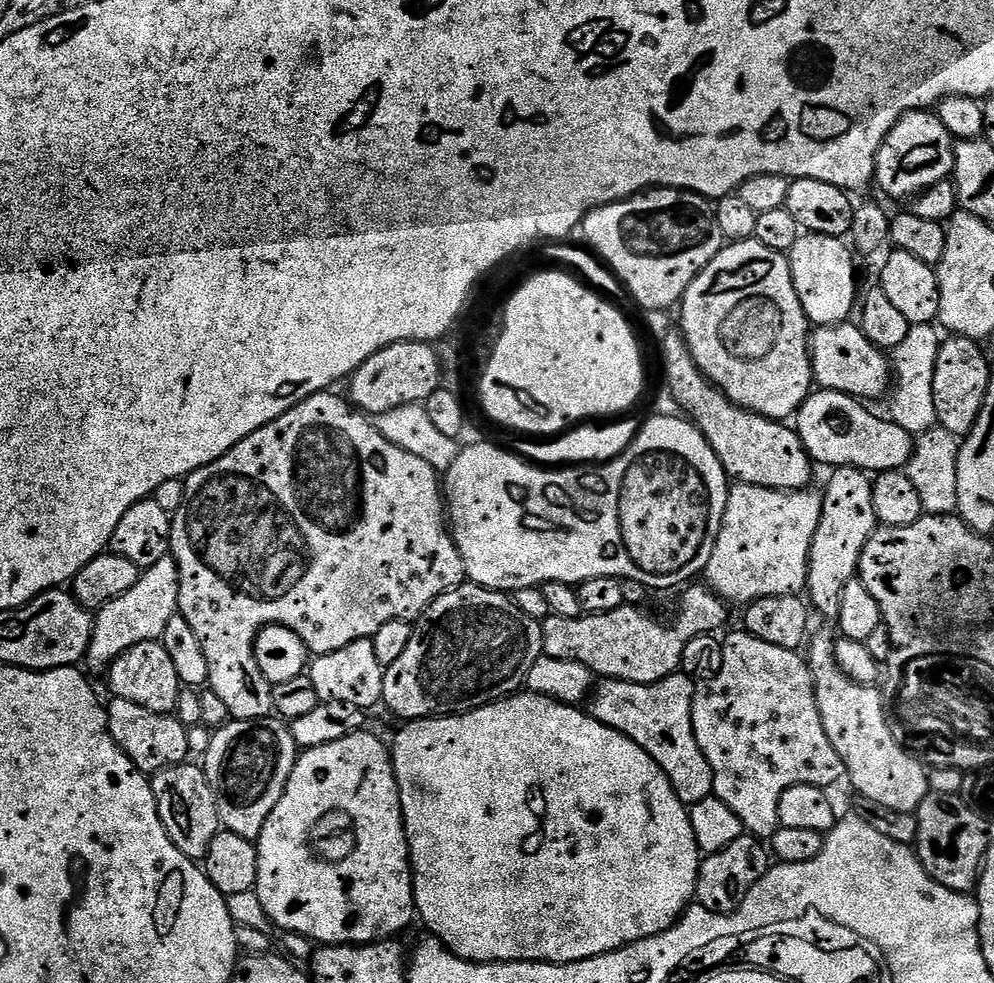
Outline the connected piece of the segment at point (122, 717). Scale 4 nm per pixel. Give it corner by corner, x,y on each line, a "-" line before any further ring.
115,698
109,699
108,729
114,742
134,762
139,772
155,774
185,763
190,756
188,729
173,713
158,714
154,710
146,710
146,706
138,706
135,702
126,702

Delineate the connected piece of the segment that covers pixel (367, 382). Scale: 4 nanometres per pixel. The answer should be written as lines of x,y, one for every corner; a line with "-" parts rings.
403,340
400,344
391,344
382,350
378,350
378,354
374,354
361,368
357,368
347,381
347,384
349,383
347,395
350,397
351,403
361,412
378,417
392,413
395,408
416,406
421,402
428,401
430,394
434,394
442,384
442,380
440,380
440,360
436,357
436,352
432,348
435,347
428,342

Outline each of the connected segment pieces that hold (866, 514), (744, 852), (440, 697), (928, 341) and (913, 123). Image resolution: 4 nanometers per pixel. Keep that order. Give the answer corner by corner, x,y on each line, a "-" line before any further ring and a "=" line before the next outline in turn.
838,468
831,475
828,485
822,488
824,505
810,546
806,589
811,607
828,618
840,613
842,590
846,590
846,582
857,579
862,550
878,527
874,514
873,477
860,468
=
743,835
734,838
726,850
709,852
700,861
700,873
696,879
695,903
699,907
729,916
737,912
750,890
758,886
770,867
770,852
755,836
=
471,582
459,584
454,590
450,590
446,594
439,596
420,615
420,619
415,621
412,637
409,644
406,645
406,650
402,650
402,655
398,657
398,662
394,662
388,668
385,668
383,707
388,707
400,719
400,722
411,722
414,720
430,720
442,716
454,716
462,712
471,712
473,708
495,704
497,700
503,700
513,694
519,693
525,687
531,667
544,655
540,625
541,621
530,618
530,614
522,614
522,610
518,610
516,601
511,595
503,592
495,592
489,588
481,588
480,585
=
915,324
909,327
905,341
893,349
894,404
891,419
913,436
928,432
937,425
937,410
934,407
934,370
937,368
938,350
942,343
939,331
929,324
=
932,110
908,112
892,127
876,155
875,183
896,200
911,201
930,188
951,177
957,141
942,126
939,115

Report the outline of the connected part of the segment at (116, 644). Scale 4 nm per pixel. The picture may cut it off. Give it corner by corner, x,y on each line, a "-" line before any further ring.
169,554
162,562
143,569
140,581
133,588
126,590
122,598
114,598
95,613
92,626
92,641
88,647
86,664
100,674
107,673
112,663
130,646
142,642
159,640
166,630
166,622
178,614
178,566

